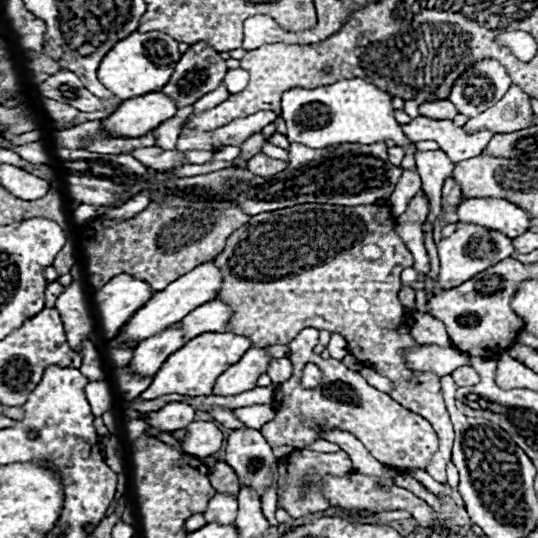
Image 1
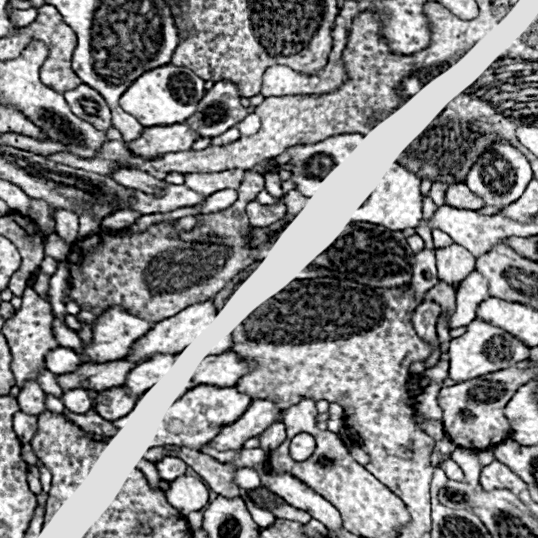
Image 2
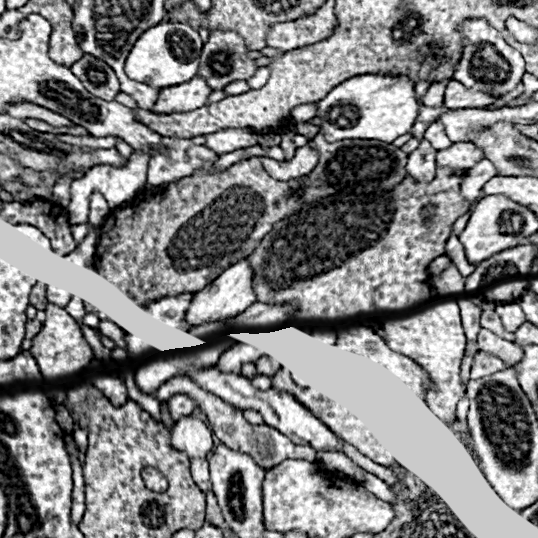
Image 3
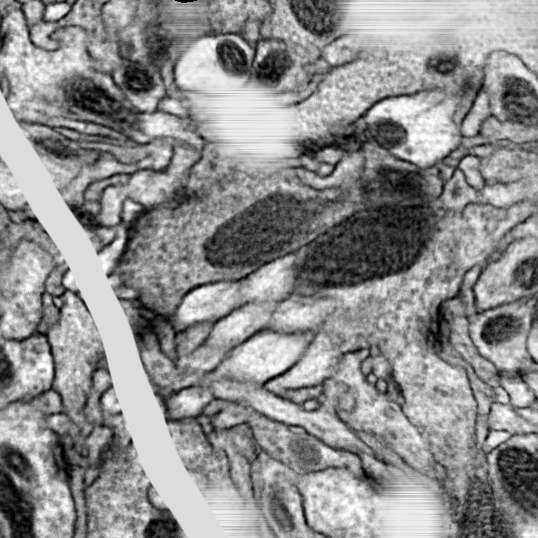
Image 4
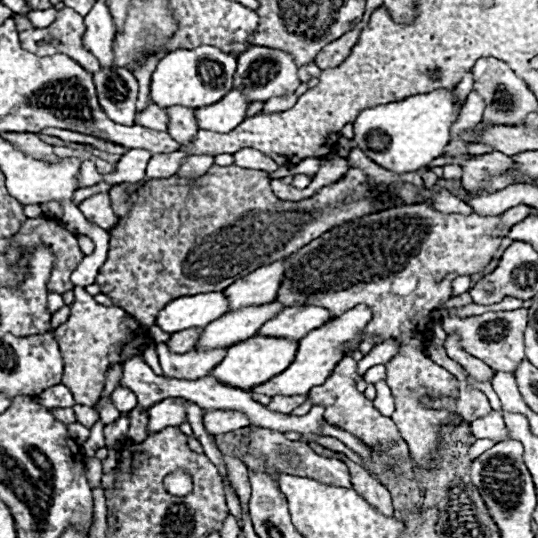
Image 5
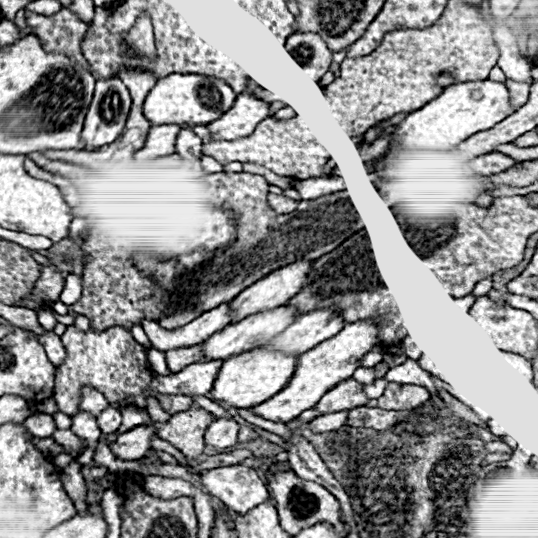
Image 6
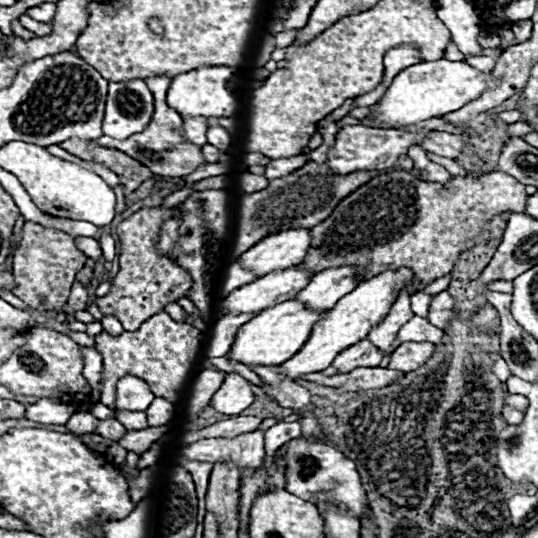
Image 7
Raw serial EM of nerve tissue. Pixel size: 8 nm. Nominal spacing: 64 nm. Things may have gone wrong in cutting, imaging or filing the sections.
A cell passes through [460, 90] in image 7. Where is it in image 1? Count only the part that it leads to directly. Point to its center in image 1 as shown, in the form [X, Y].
[350, 111]

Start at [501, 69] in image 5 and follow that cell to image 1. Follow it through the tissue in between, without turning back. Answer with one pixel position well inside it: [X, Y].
[481, 87]

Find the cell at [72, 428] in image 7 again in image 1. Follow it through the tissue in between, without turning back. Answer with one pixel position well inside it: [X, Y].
[100, 396]

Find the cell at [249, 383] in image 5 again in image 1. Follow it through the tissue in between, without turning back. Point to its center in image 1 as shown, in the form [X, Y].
[192, 371]

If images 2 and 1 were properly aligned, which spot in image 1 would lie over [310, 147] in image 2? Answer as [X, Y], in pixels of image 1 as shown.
[308, 96]

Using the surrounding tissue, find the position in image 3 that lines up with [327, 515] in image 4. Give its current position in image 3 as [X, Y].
[283, 514]

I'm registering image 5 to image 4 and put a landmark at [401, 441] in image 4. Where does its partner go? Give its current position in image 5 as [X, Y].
[387, 448]

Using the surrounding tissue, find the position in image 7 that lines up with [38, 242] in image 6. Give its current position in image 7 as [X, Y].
[80, 228]

